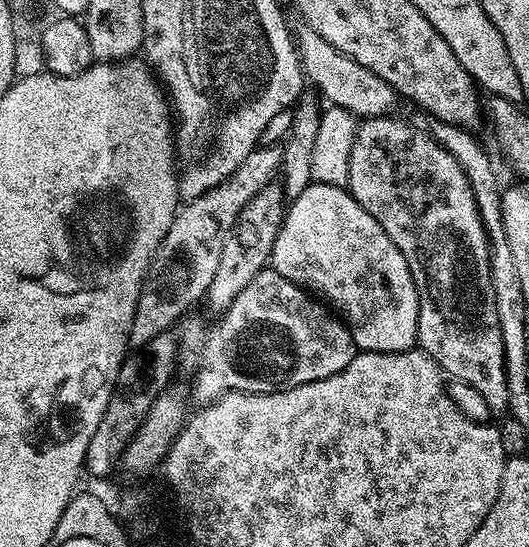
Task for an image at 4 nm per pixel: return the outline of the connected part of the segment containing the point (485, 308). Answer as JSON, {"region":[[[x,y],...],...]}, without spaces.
{"region":[[[397,114],[377,115],[371,119],[362,119],[358,124],[358,132],[352,145],[352,157],[348,161],[348,177],[350,178],[348,190],[352,198],[360,204],[388,233],[392,245],[404,253],[404,261],[408,261],[408,273],[412,273],[412,281],[416,285],[418,294],[418,342],[417,346],[426,351],[438,362],[438,366],[451,380],[459,379],[462,383],[467,383],[488,406],[494,411],[505,412],[510,405],[508,395],[508,381],[506,380],[506,362],[504,361],[504,337],[500,337],[500,317],[496,317],[496,297],[492,289],[492,277],[490,276],[490,242],[486,236],[484,225],[480,221],[480,213],[476,205],[476,197],[472,193],[472,185],[460,169],[456,157],[448,153],[435,141],[425,130],[417,131],[406,119],[397,119]]]}

